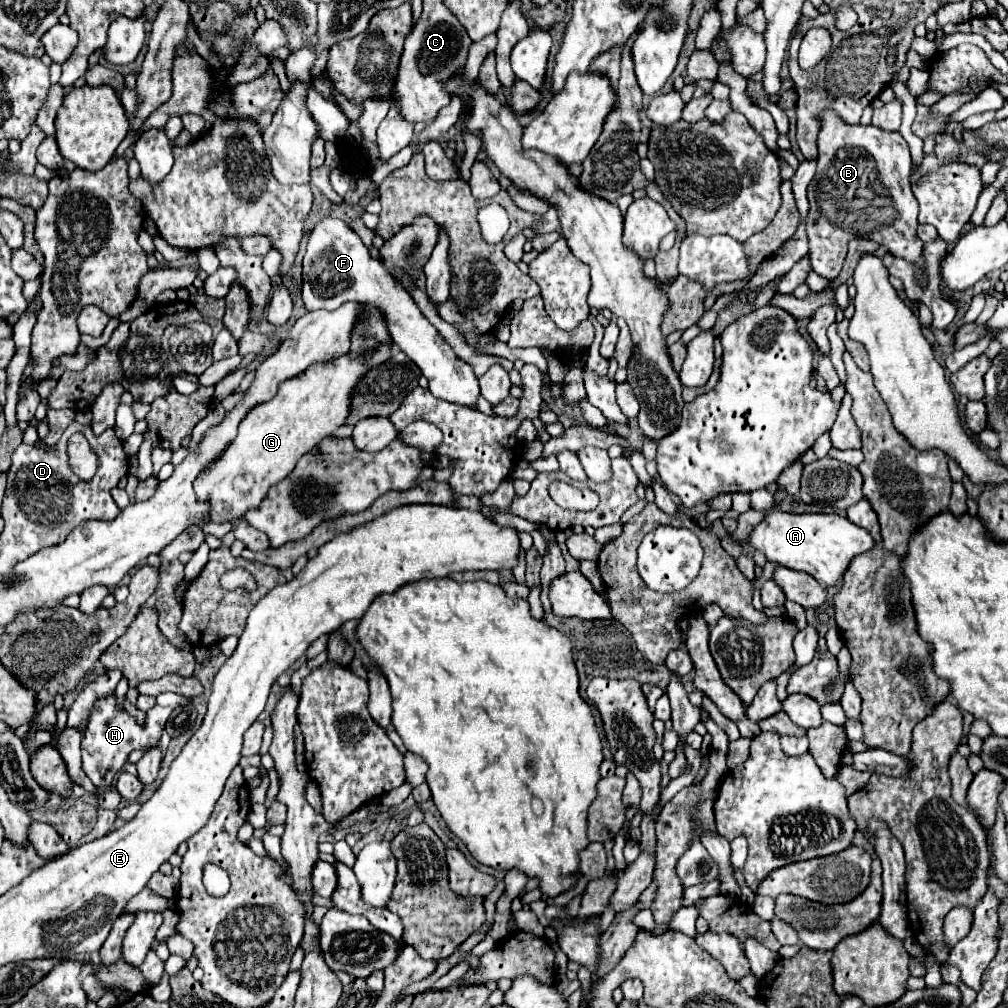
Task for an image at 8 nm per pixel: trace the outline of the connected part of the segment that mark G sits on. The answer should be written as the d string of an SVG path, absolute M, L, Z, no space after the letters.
M381 344L369 362L349 360L341 356L335 362L311 366L305 374L291 378L279 386L277 396L271 402L255 406L239 424L237 438L229 448L195 480L195 492L199 500L209 500L211 522L235 522L245 516L253 506L259 506L267 490L291 474L295 462L313 450L323 438L337 430L351 404L351 392L359 384L361 376L385 362L391 356L391 348Z

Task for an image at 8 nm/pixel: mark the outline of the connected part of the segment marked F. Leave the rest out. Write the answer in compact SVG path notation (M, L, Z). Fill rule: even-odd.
M323 218L309 234L307 250L303 256L303 302L311 310L337 310L345 302L373 302L385 316L389 334L393 342L407 354L429 380L429 390L433 396L445 402L461 406L477 406L479 382L469 364L457 358L453 348L445 338L429 324L421 314L413 298L405 292L401 284L381 266L379 260L373 260L367 246L361 238L349 228L347 222L337 218Z

